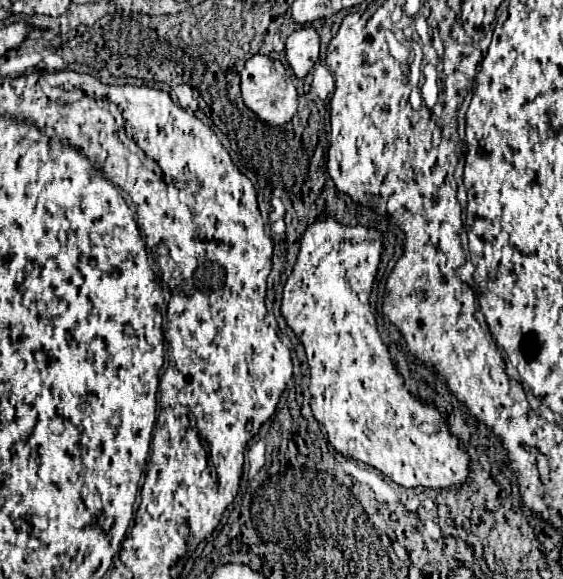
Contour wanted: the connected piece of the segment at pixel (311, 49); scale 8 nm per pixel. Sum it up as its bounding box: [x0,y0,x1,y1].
[286,28,320,78]

